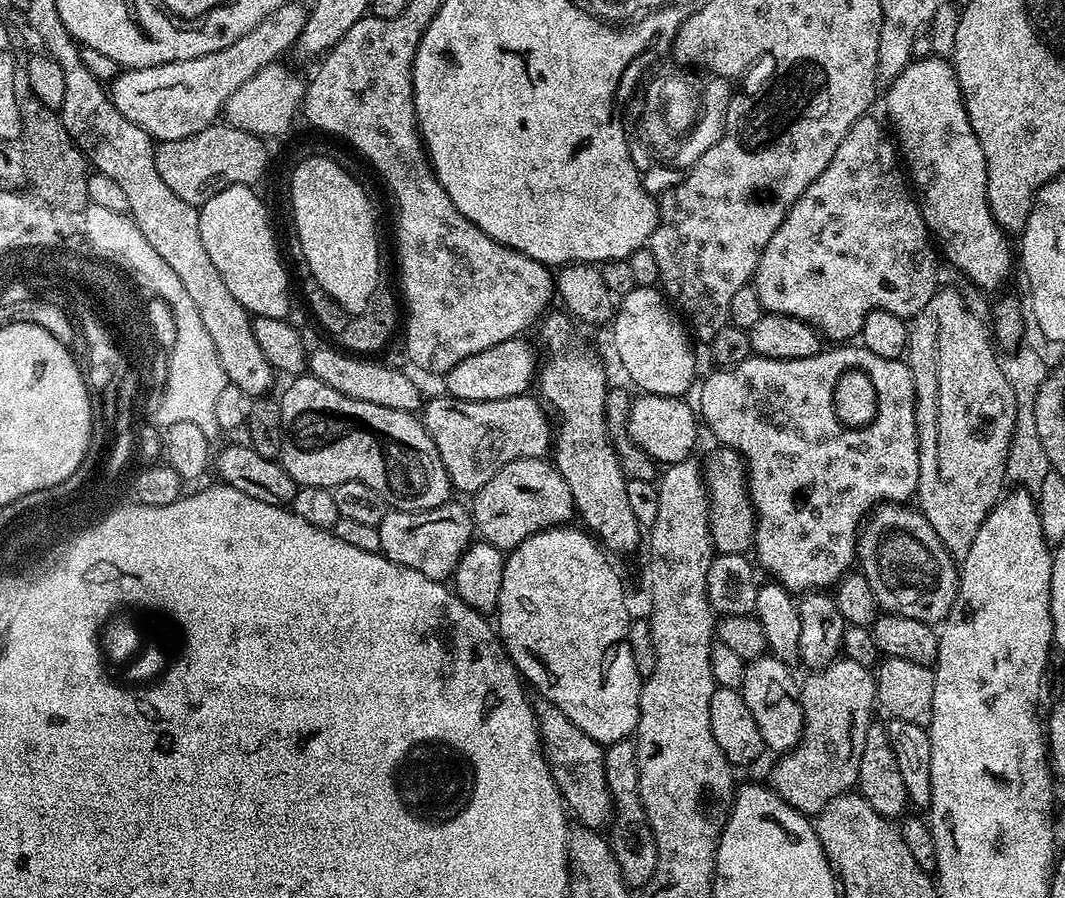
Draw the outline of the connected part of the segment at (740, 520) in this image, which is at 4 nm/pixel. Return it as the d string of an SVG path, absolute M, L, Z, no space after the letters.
M717 447L717 452L702 460L704 484L708 487L708 525L712 535L712 546L717 553L727 548L737 548L747 553L756 539L756 511L748 496L748 474L744 458L733 448Z

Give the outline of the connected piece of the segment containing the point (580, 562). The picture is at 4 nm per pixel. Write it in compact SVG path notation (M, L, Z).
M557 526L536 532L507 553L502 570L502 594L498 594L494 624L498 629L498 639L504 643L508 657L514 662L514 666L520 672L521 677L531 687L533 684L540 691L537 693L543 699L554 702L554 706L558 706L558 710L562 710L562 714L566 714L566 718L570 718L570 722L574 722L574 726L578 726L578 730L590 734L590 738L594 738L594 742L607 746L619 740L627 740L635 733L640 721L642 677L634 666L634 654L630 654L630 642L628 641L630 615L628 616L628 600L624 597L624 584L620 581L615 566L608 561L610 559L609 553L587 531L581 530L579 527L577 527L578 529L572 527Z

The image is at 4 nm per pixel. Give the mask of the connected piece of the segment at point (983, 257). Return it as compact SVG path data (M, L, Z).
M935 54L913 59L911 64L887 85L888 116L892 119L894 140L902 157L903 167L910 177L915 199L935 243L944 251L944 256L969 280L984 292L1000 288L1008 280L1014 268L1014 244L1009 233L998 226L988 205L986 190L986 154L978 146L974 126L966 114L964 99L956 81L956 71L947 59Z

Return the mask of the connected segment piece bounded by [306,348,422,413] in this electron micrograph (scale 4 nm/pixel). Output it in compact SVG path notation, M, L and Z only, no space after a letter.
M316 348L307 353L306 368L311 376L326 382L338 394L346 394L346 398L358 398L358 402L374 402L374 406L386 406L390 410L402 410L403 412L415 413L421 407L422 395L416 389L416 384L404 372L399 372L396 368L391 368L388 364L379 364L379 359L365 358L360 354L349 354L347 351L339 350L335 352L332 348Z

